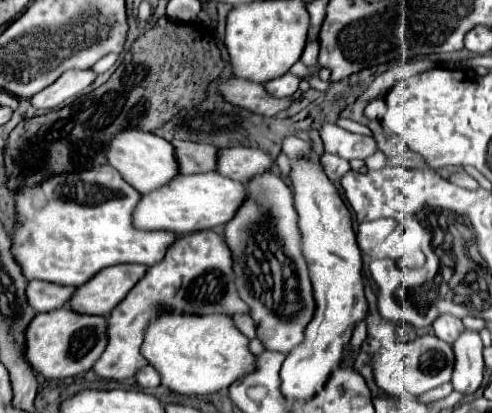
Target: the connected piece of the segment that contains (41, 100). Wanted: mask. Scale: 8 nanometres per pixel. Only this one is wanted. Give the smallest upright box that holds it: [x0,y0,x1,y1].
[32,70,95,110]

